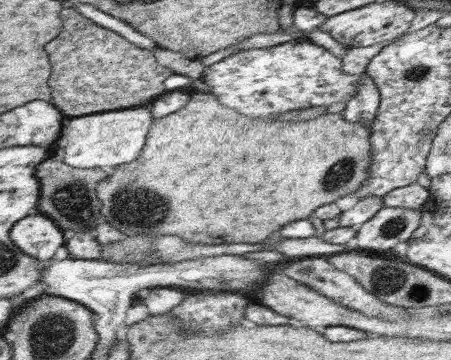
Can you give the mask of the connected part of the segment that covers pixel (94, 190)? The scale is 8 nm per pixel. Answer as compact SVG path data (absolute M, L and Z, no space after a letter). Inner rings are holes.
M46 160L39 166L37 176L41 184L41 200L38 210L41 214L52 216L57 225L66 231L86 232L94 230L99 224L106 223L102 214L102 202L99 198L99 184L110 176L107 170L92 168L80 170L63 161Z

